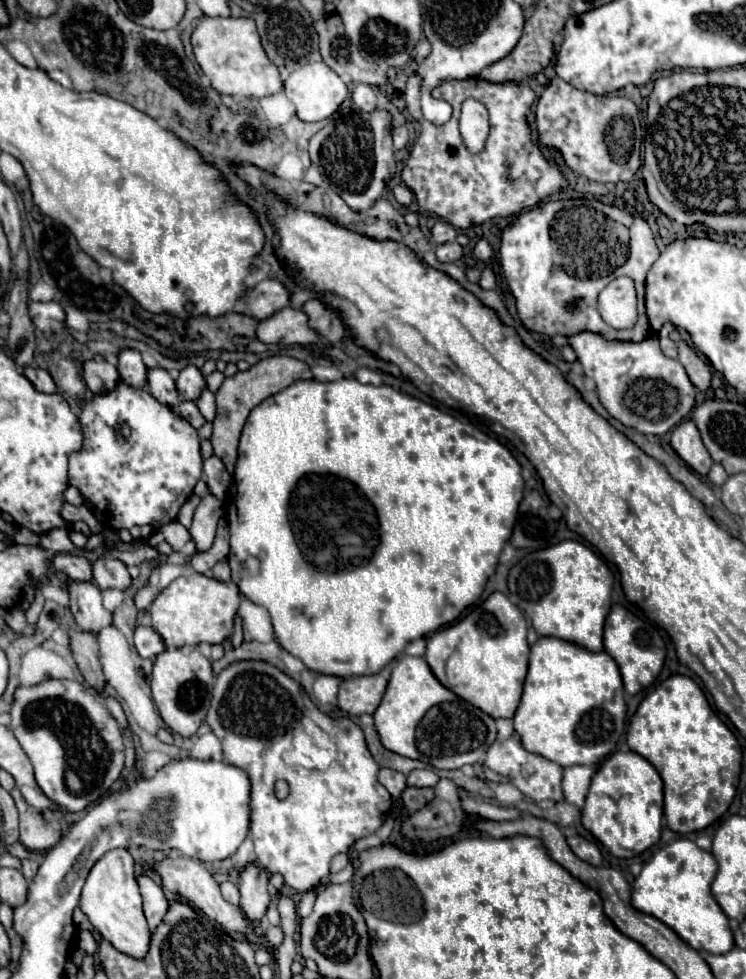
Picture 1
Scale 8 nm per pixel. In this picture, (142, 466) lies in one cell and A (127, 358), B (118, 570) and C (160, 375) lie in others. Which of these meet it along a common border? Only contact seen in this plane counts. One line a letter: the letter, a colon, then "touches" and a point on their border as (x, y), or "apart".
A: touches (131, 386)
B: apart
C: touches (157, 399)

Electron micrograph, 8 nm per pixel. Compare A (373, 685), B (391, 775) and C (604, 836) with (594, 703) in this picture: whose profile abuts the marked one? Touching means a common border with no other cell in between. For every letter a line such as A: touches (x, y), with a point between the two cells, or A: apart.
A: apart
B: apart
C: touches (605, 758)

